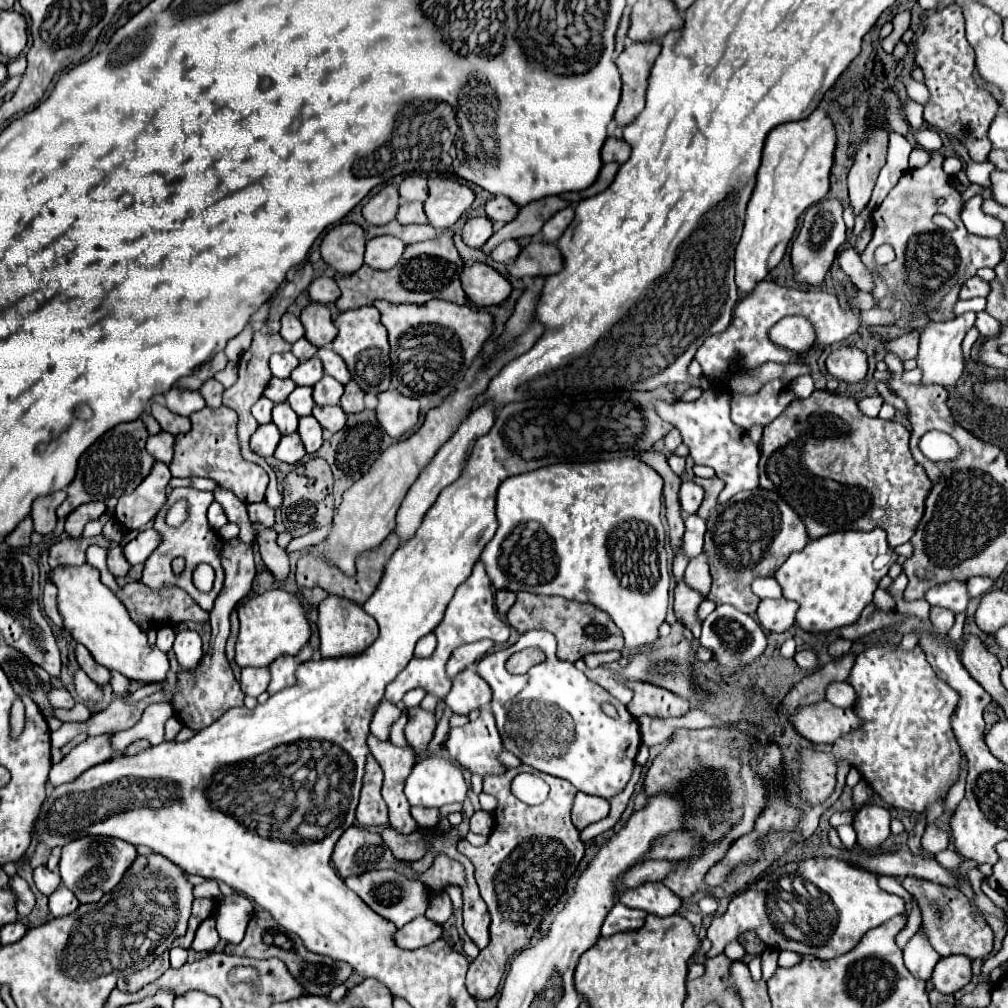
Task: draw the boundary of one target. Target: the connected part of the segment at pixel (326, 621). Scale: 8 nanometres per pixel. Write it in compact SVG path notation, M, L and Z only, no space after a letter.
M327 595L319 603L319 617L317 617L317 629L321 637L321 655L323 657L341 657L341 655L355 655L367 649L375 639L377 639L377 623L373 621L371 615L363 611L361 605L347 601L345 597L335 597Z

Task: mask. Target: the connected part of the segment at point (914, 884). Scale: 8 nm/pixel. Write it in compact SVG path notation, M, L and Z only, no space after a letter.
M905 877L903 887L913 895L921 909L923 917L923 933L927 933L927 939L931 941L931 947L941 955L949 957L955 953L967 955L969 959L983 959L993 949L993 931L987 925L985 919L975 917L973 903L959 891L951 887L943 887L931 881L923 881L917 877Z

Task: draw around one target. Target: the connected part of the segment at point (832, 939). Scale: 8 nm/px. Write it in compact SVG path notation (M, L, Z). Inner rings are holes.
M832 857L803 859L763 873L731 899L725 915L713 917L709 925L709 941L713 947L707 957L721 955L725 945L739 939L739 933L753 931L769 949L833 959L851 951L869 929L883 925L903 911L905 901L885 893L877 885L875 873Z

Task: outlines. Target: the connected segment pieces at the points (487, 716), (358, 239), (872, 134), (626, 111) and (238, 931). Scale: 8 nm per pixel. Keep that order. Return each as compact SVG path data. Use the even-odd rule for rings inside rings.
M481 709L477 721L469 721L463 727L449 729L445 747L449 755L481 777L489 773L503 773L505 767L497 761L497 753L503 749L495 719L489 709Z
M357 223L333 227L321 243L321 255L327 265L339 273L353 273L363 265L365 231Z
M877 127L867 133L867 139L855 155L855 163L849 171L849 199L853 215L859 217L871 199L875 179L885 165L889 133L885 127Z
M633 41L615 59L615 65L623 79L621 101L615 111L615 121L621 127L629 125L645 107L647 77L653 61L659 55L659 45L661 45L659 41L649 41L649 43Z
M243 895L223 897L217 907L217 933L225 943L239 943L253 915L253 903Z

